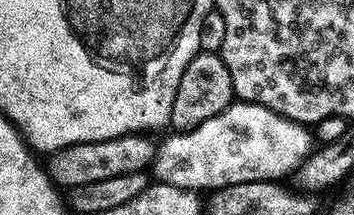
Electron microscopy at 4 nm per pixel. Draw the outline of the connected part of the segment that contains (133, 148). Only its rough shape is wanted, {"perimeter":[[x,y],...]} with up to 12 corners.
{"perimeter":[[131,132],[51,153],[61,190],[145,171],[157,141]]}

